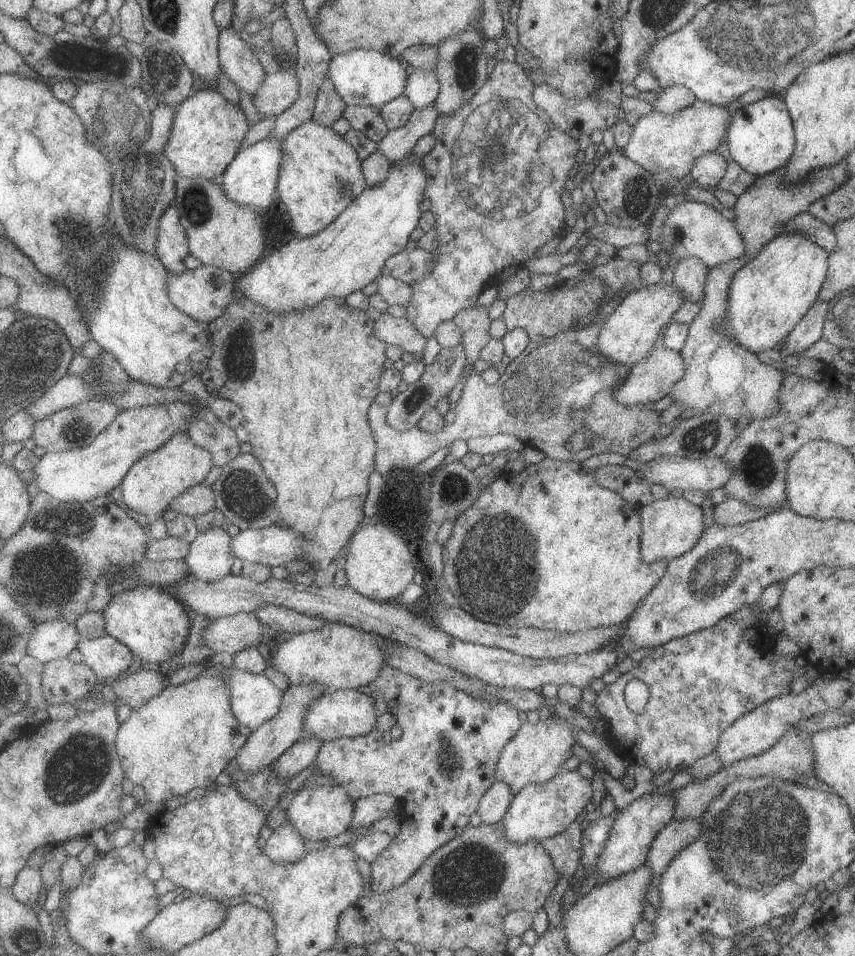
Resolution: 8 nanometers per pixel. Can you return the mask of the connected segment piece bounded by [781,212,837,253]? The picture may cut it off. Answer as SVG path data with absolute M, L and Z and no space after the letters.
M809 212L796 215L781 232L795 233L796 231L802 231L810 237L810 240L825 248L829 253L837 247L835 228L822 219L814 218Z

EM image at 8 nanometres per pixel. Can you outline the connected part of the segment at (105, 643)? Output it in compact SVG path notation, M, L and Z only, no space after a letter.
M110 635L84 639L78 649L84 656L84 662L92 667L101 681L104 681L104 678L118 678L130 666L134 666L132 652L122 641Z

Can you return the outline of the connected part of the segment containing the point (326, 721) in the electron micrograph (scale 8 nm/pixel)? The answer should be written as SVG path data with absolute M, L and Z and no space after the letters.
M337 689L322 695L310 705L304 721L303 736L299 737L299 740L310 735L324 741L367 735L376 729L378 716L380 716L379 710L375 705L375 700L370 695L360 689Z

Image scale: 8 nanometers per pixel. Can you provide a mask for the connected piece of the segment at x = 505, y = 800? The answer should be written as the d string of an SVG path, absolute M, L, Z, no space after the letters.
M495 780L494 784L485 792L477 808L482 823L491 825L501 821L508 812L515 794L505 782Z

